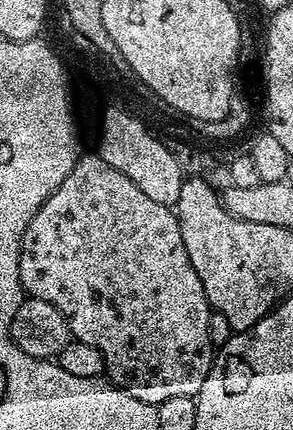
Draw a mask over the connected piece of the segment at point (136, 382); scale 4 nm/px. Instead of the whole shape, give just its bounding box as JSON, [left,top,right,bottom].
[18,155,214,405]

